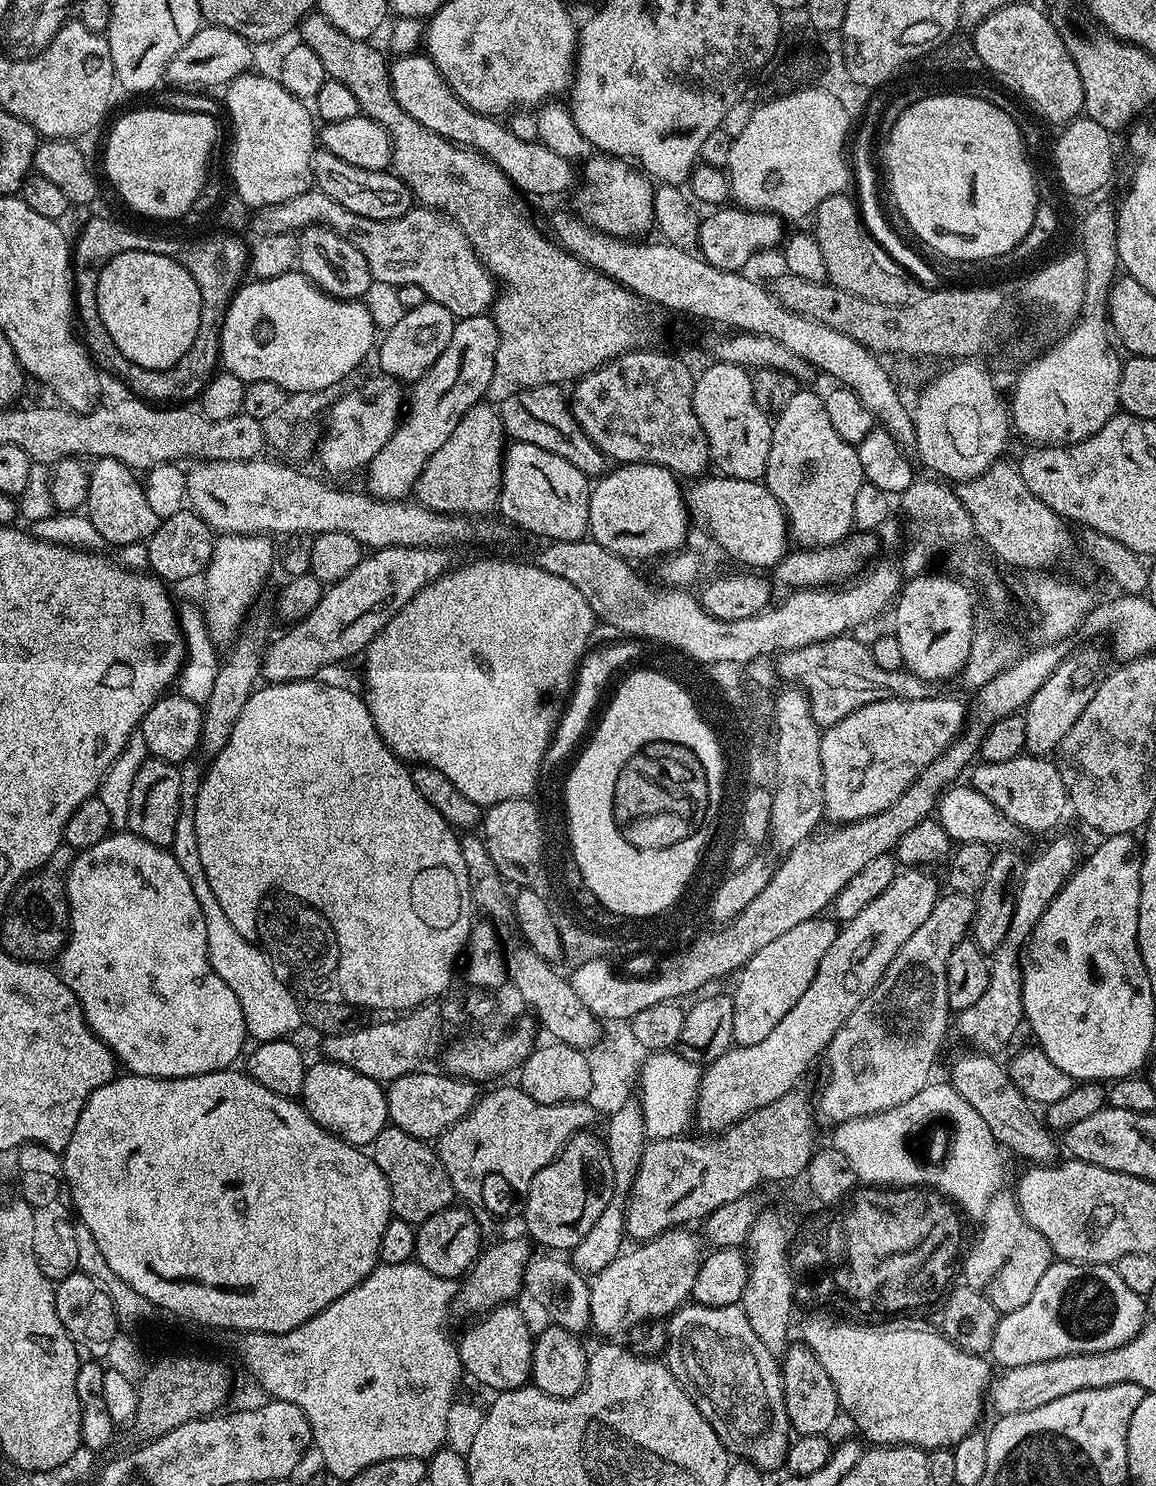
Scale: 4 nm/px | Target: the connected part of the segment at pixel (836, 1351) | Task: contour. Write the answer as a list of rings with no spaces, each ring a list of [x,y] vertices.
[[[808,1320],[800,1328],[799,1339],[808,1345],[808,1349],[816,1355],[818,1362],[822,1362],[822,1367],[825,1368],[826,1374],[830,1374],[830,1382],[834,1382],[834,1390],[840,1399],[840,1407],[843,1415],[845,1417],[848,1415],[856,1423],[857,1430],[861,1432],[859,1435],[869,1445],[891,1446],[894,1444],[913,1444],[914,1447],[925,1450],[952,1448],[962,1438],[966,1438],[966,1434],[977,1431],[979,1424],[976,1423],[980,1420],[980,1411],[986,1408],[986,1393],[989,1383],[994,1376],[994,1372],[988,1369],[989,1361],[983,1355],[959,1348],[954,1341],[948,1339],[943,1331],[940,1330],[927,1332],[924,1328],[884,1328],[885,1326],[847,1327],[841,1322],[833,1323],[827,1324],[824,1320]]]

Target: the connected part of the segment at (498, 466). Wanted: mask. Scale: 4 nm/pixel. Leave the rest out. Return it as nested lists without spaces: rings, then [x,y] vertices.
[[[491,403],[475,404],[471,410],[454,426],[454,434],[434,453],[434,458],[426,462],[424,473],[418,478],[414,496],[425,508],[435,512],[447,512],[458,516],[483,516],[491,513],[500,503],[500,483],[504,477],[504,458],[506,455],[506,433],[500,420],[500,413]]]

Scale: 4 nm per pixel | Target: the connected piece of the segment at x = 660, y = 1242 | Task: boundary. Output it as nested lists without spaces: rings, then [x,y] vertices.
[[[680,1226],[665,1230],[636,1249],[621,1253],[606,1268],[595,1273],[590,1284],[594,1330],[602,1334],[622,1332],[644,1320],[642,1323],[669,1315],[691,1297],[704,1252],[700,1250],[701,1237],[688,1231],[692,1230]]]

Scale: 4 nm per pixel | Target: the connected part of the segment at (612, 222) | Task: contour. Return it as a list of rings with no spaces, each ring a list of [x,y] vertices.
[[[607,154],[593,155],[585,159],[584,185],[575,189],[576,197],[573,198],[571,207],[575,215],[588,223],[589,228],[597,228],[599,232],[605,232],[611,236],[621,238],[644,238],[648,231],[653,231],[656,214],[654,212],[654,188],[649,177],[643,171],[637,170],[627,159],[613,158]]]

